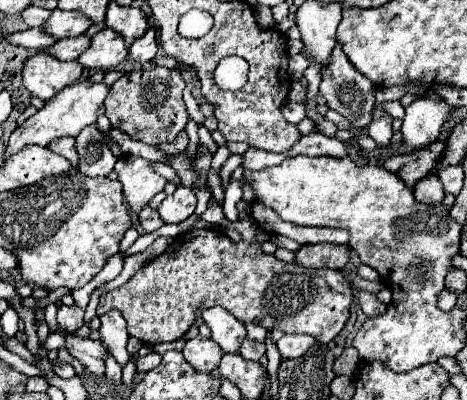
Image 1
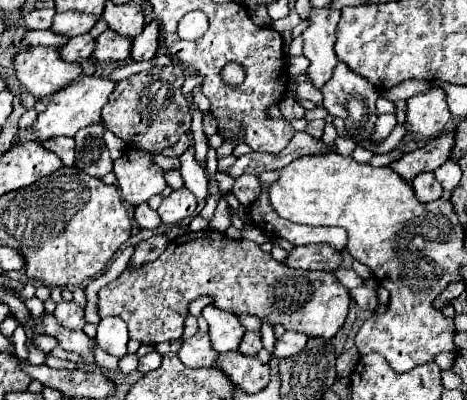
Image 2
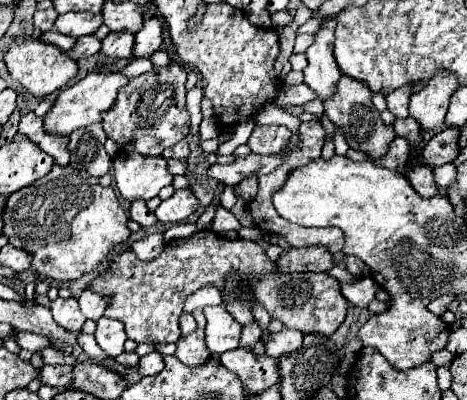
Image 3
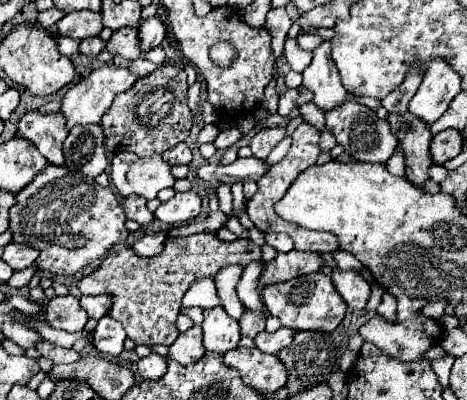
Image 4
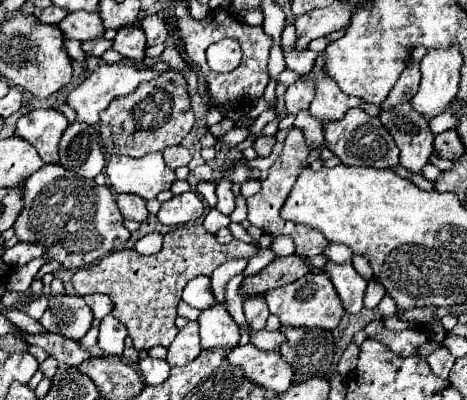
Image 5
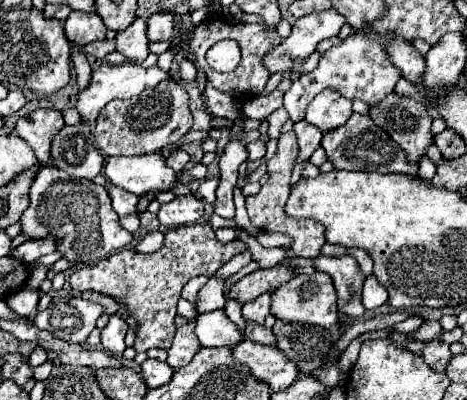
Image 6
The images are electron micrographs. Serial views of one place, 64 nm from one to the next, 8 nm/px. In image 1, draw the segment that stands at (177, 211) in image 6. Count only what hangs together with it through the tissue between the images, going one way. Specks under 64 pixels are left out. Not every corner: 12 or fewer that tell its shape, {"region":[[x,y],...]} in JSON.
{"region":[[178,186],[164,198],[158,214],[166,224],[178,224],[196,210],[194,192]]}

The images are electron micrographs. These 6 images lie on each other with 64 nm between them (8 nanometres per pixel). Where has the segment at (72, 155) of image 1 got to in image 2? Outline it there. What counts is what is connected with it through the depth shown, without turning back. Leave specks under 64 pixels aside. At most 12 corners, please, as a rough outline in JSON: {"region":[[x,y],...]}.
{"region":[[50,138],[40,142],[64,166],[74,164],[74,140]]}

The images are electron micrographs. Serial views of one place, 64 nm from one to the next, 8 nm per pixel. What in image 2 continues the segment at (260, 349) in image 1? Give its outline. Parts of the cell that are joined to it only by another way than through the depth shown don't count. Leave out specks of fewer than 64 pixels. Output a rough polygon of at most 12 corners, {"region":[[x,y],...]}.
{"region":[[246,332],[240,350],[252,356],[262,348],[258,332]]}

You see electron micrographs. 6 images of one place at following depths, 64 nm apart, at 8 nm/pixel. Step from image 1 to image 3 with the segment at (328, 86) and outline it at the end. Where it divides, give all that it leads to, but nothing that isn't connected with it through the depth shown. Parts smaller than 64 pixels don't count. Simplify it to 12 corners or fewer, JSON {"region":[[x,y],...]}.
{"region":[[340,78],[324,114],[350,148],[386,156],[394,130],[370,102],[372,92]]}

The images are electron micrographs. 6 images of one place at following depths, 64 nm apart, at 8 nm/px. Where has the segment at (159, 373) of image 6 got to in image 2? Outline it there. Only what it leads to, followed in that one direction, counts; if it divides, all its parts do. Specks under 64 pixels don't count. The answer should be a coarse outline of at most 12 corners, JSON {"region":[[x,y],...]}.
{"region":[[150,352],[140,358],[138,370],[142,374],[160,368],[162,356]]}

